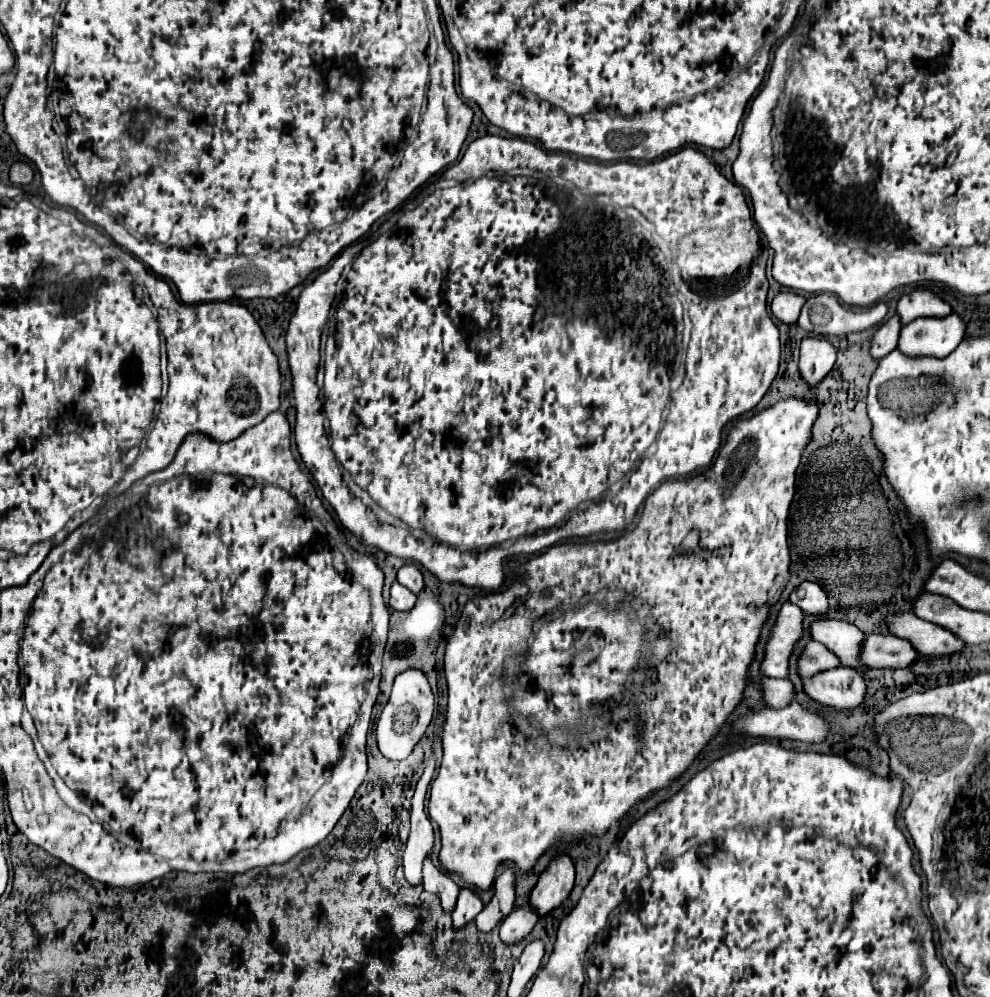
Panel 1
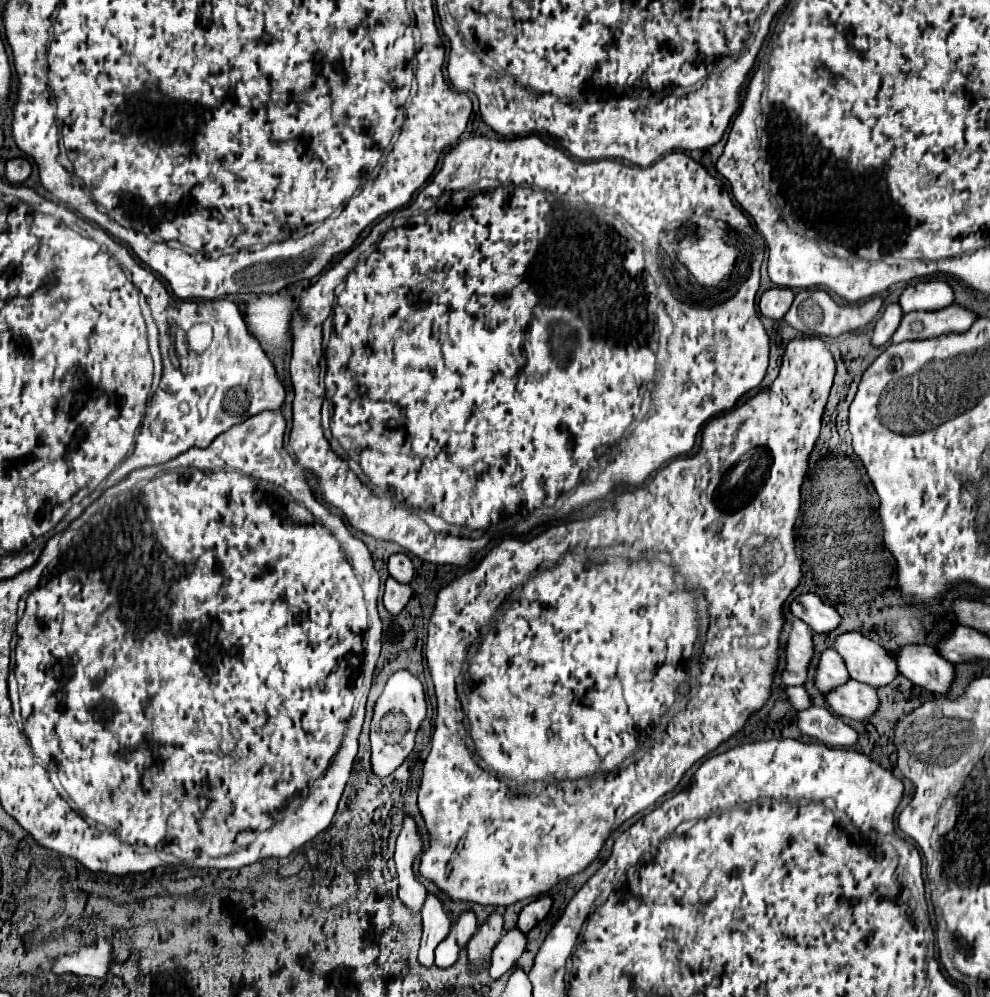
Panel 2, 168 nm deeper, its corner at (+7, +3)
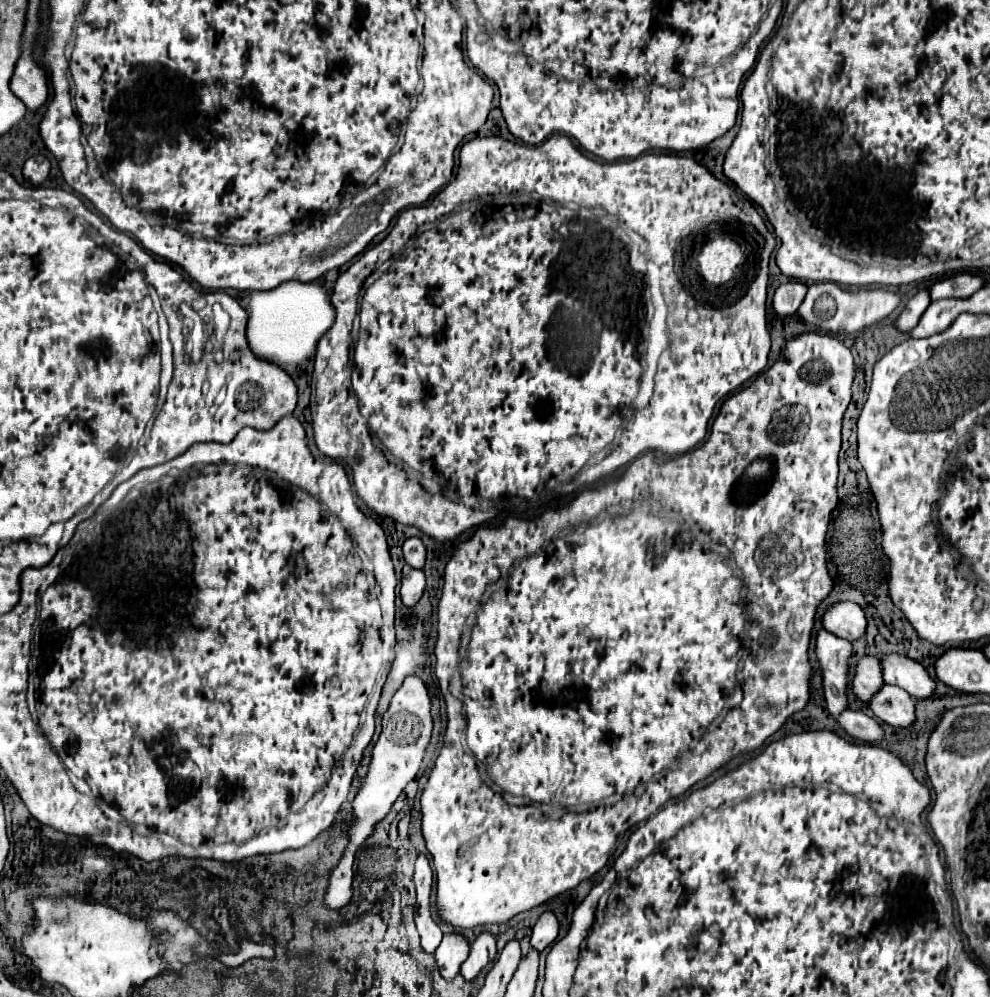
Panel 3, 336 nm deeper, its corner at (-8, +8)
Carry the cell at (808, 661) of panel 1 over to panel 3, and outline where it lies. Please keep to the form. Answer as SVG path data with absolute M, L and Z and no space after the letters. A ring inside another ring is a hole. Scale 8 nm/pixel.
M870 655L862 657L856 667L856 675L852 679L854 695L858 699L862 699L864 703L868 703L872 699L872 695L876 695L882 687L884 687L884 677L882 677L880 661Z

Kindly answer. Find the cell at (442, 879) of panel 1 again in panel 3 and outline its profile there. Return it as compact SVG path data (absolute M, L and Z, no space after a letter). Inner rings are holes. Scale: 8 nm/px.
M444 935L440 947L436 949L436 963L440 967L440 975L446 981L452 981L460 973L460 965L468 959L470 945L462 935Z

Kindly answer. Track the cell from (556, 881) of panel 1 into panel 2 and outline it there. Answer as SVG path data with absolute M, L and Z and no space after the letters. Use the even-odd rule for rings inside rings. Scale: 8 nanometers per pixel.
M539 896L535 898L533 902L529 902L521 912L519 912L519 922L517 922L517 928L521 932L529 932L539 920L543 920L549 912L553 904L553 898L551 896Z

